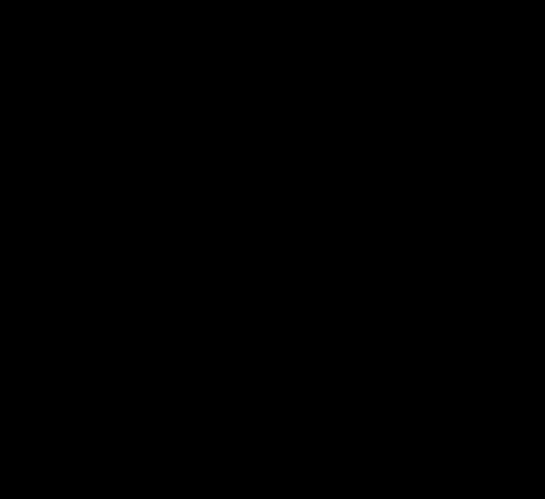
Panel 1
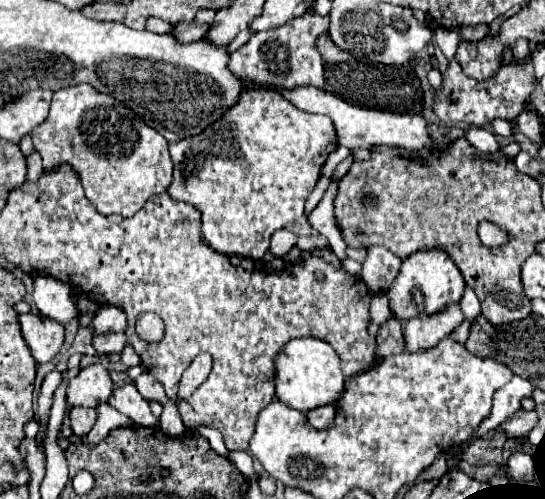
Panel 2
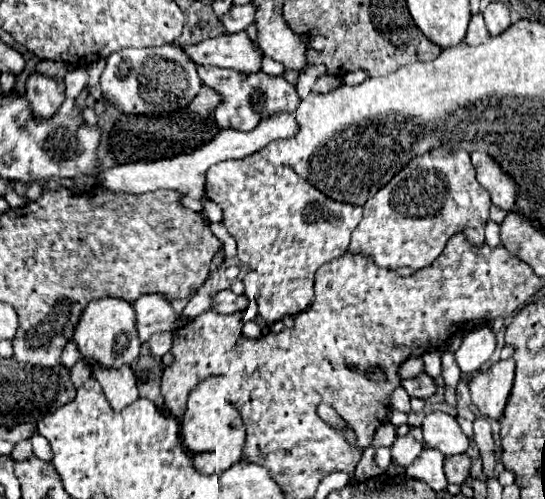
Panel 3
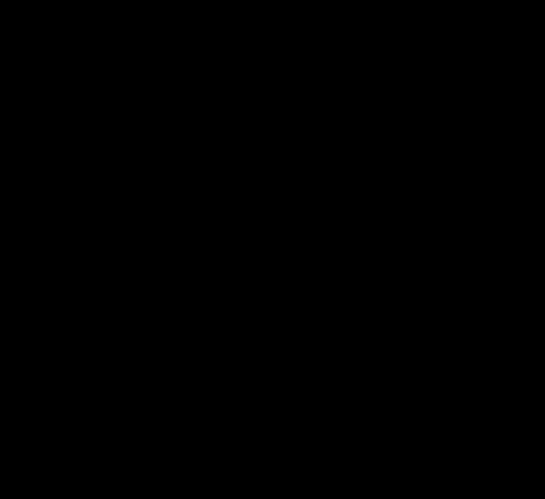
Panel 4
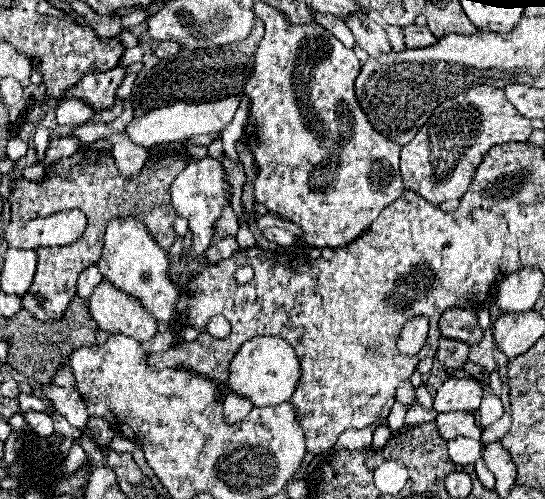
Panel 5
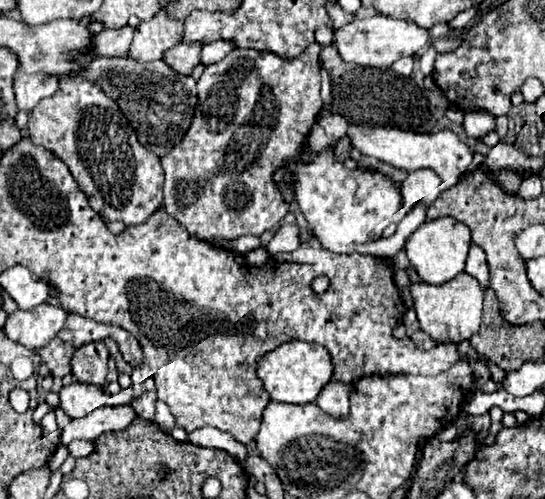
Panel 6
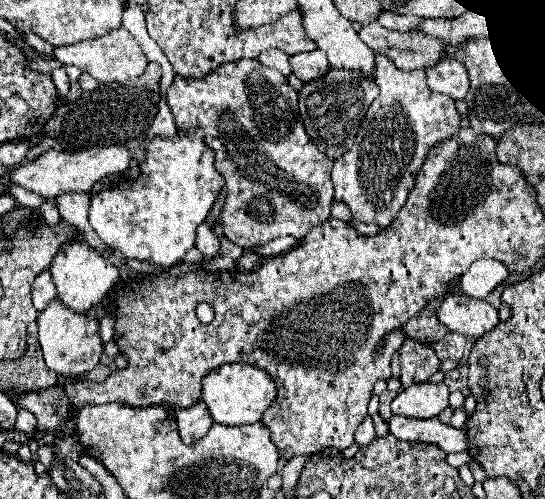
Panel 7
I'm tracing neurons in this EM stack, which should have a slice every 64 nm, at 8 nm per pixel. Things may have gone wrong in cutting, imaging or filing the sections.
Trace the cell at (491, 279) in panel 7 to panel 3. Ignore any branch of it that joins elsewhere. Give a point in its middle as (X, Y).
(479, 344)

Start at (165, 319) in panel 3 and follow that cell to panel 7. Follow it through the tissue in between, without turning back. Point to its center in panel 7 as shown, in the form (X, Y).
(153, 220)

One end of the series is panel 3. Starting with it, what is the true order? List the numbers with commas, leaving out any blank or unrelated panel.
3, 2, 5, 6, 7

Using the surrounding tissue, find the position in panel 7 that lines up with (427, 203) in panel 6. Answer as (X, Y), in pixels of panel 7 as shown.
(88, 233)

